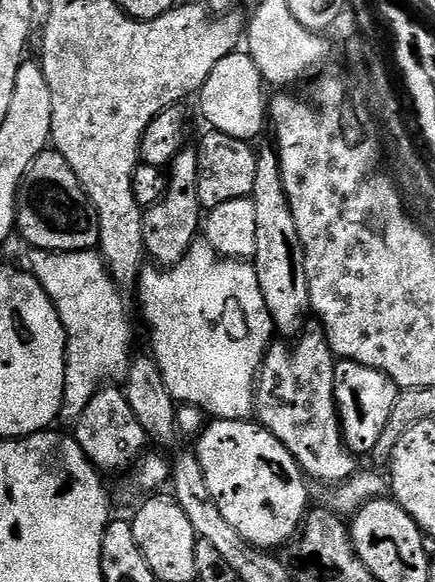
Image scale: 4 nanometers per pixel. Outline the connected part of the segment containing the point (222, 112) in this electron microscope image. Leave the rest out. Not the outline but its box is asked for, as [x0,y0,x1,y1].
[196,52,268,143]

